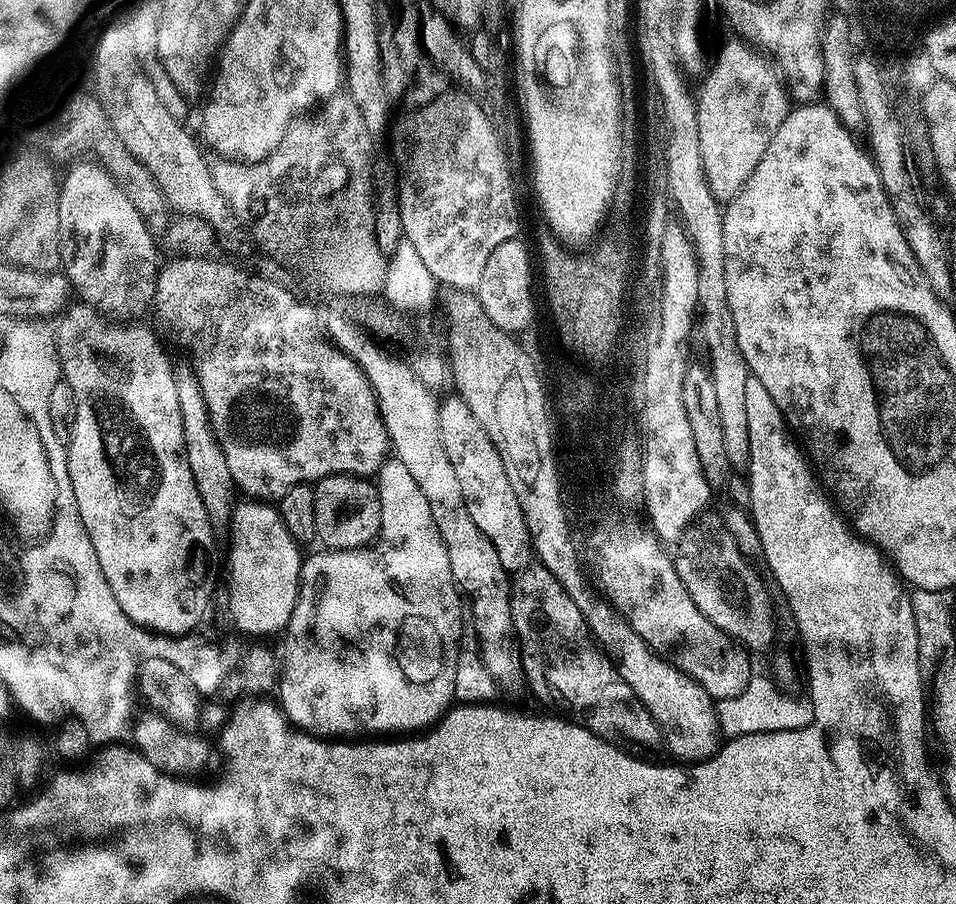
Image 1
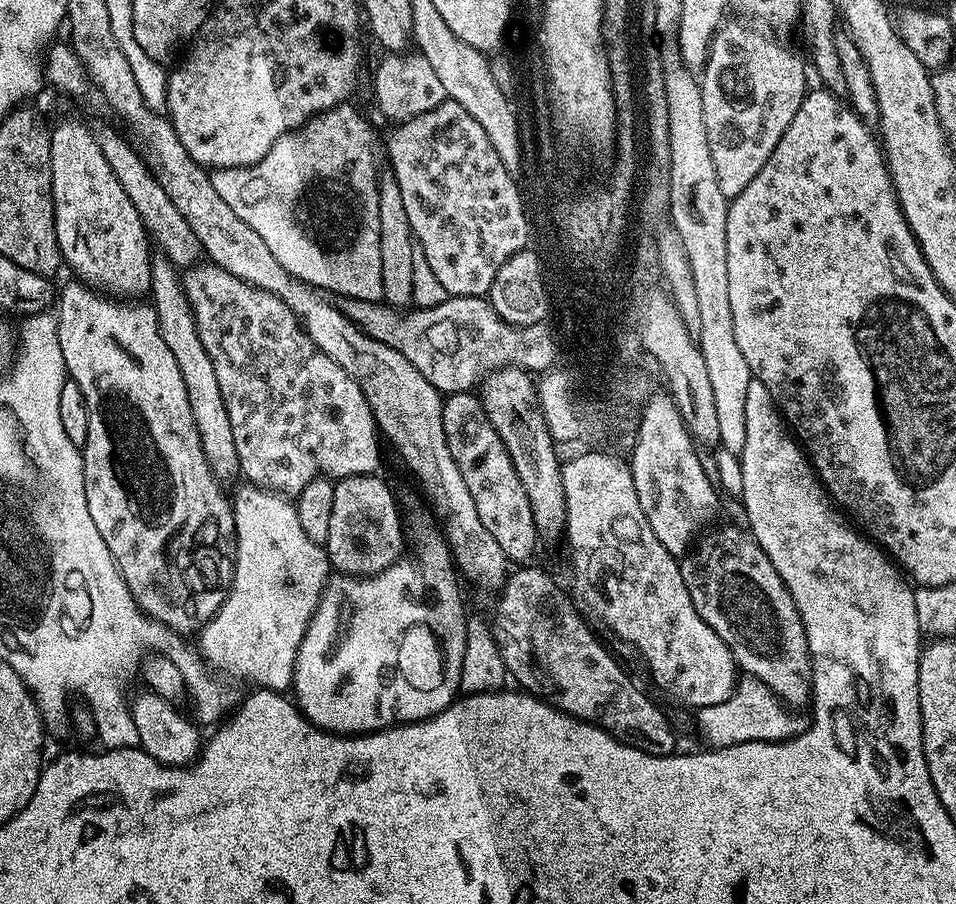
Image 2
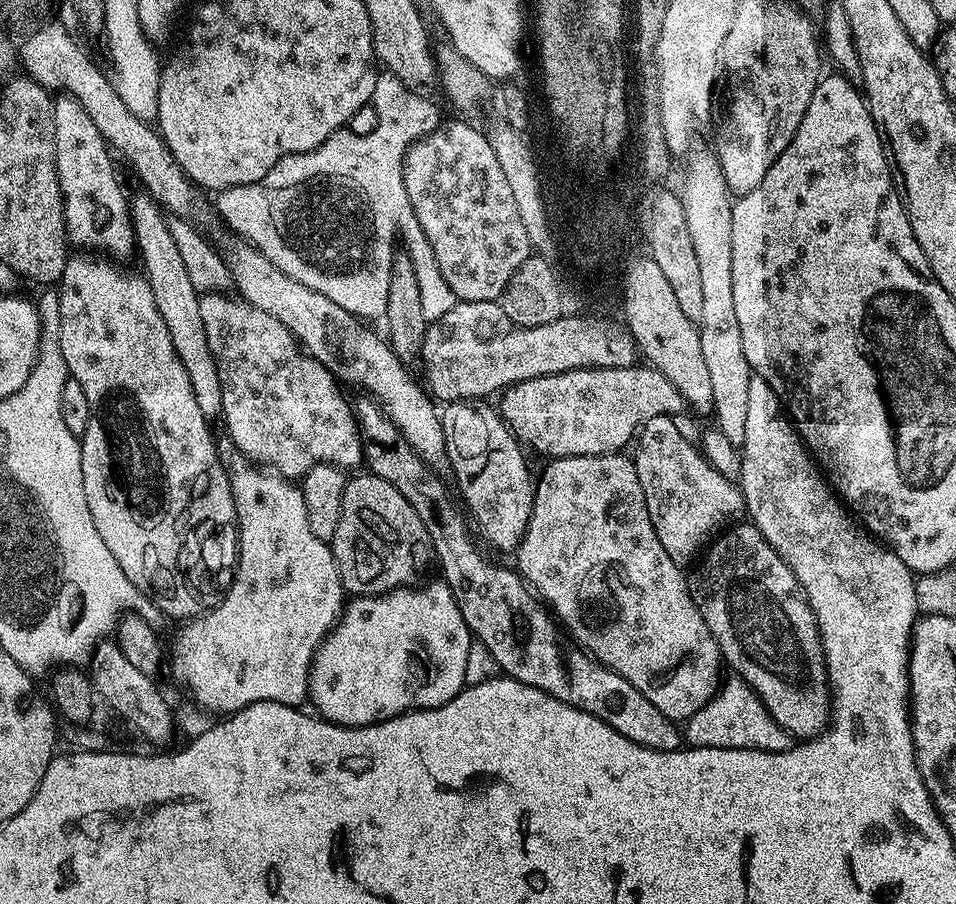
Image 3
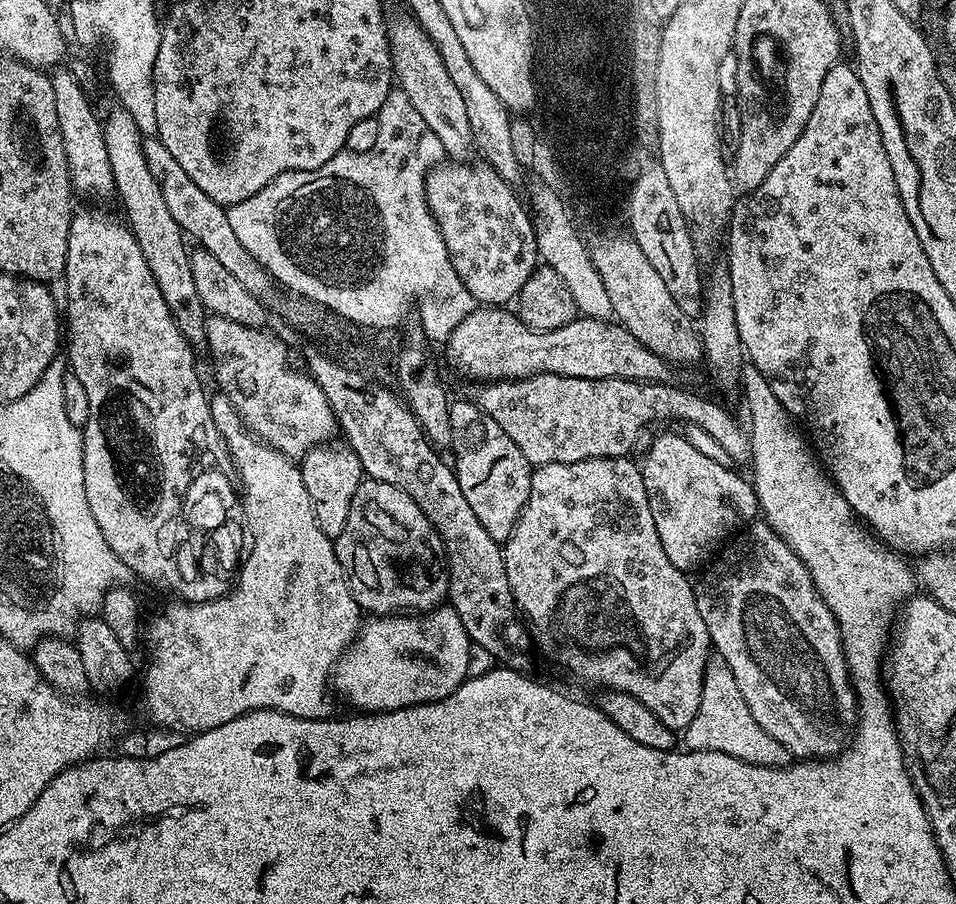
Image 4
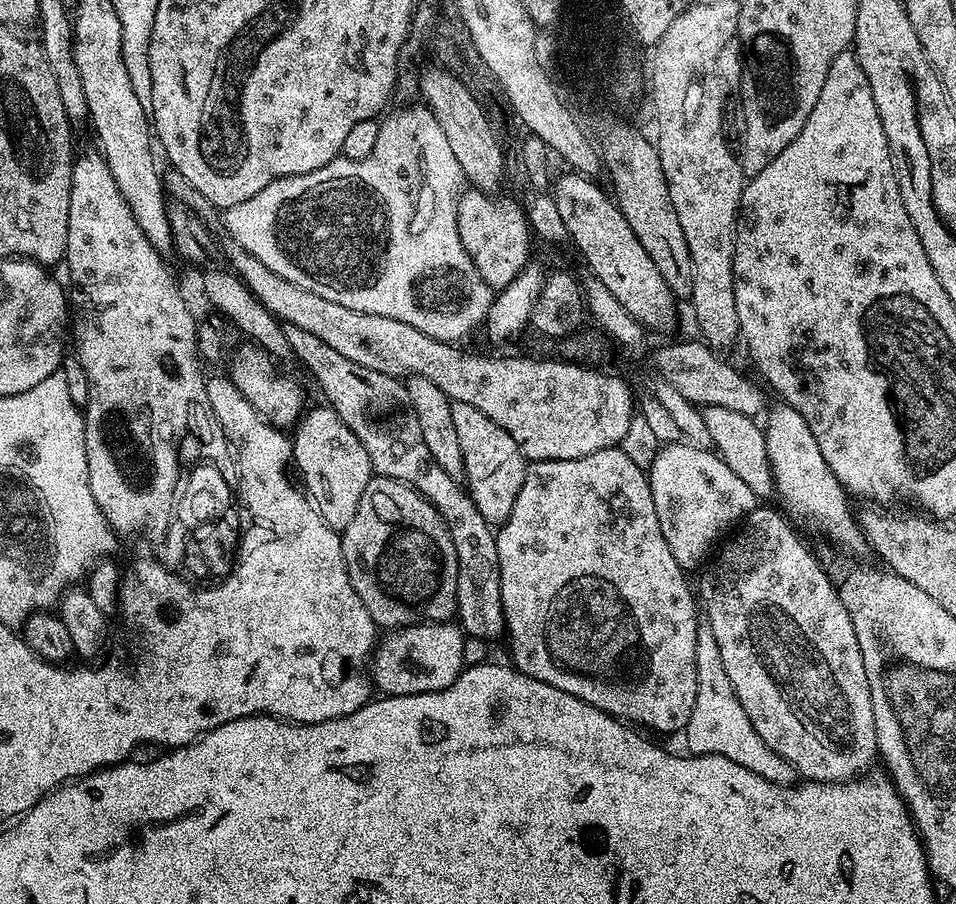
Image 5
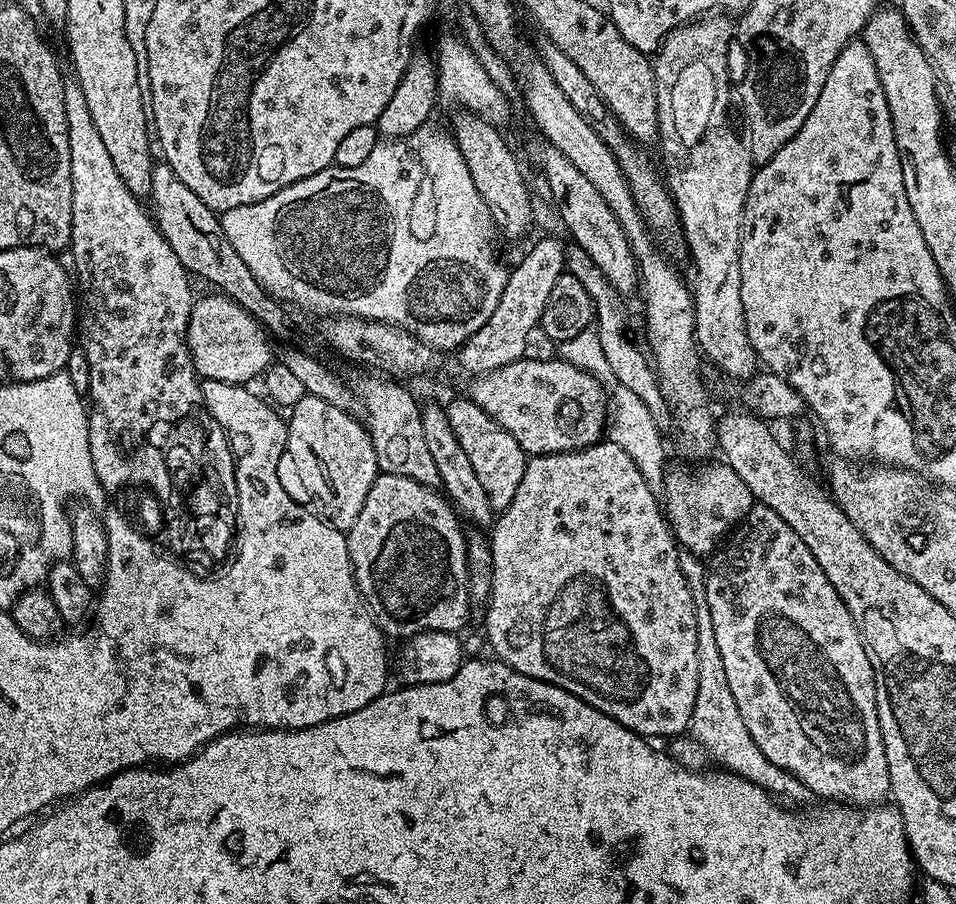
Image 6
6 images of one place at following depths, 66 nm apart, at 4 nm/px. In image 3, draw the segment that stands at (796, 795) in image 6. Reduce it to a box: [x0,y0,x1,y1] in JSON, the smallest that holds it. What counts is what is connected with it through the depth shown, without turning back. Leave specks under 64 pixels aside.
[686,674,794,752]

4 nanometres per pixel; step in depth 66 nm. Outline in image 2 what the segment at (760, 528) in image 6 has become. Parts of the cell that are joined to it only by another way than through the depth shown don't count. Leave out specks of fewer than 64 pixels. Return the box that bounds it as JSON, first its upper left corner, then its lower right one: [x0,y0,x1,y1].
[680,527,812,710]

